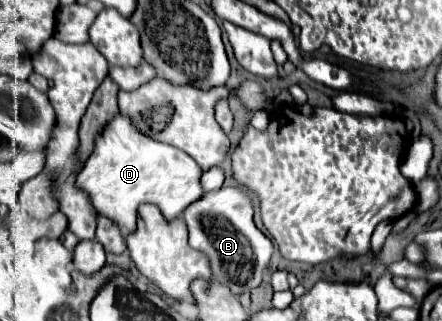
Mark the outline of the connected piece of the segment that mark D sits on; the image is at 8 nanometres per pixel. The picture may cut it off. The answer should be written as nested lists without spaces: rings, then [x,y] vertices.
[[[116,114],[94,138],[92,154],[84,162],[76,182],[90,194],[102,216],[112,218],[124,232],[132,232],[136,228],[138,204],[142,202],[156,204],[168,220],[176,218],[190,202],[196,202],[204,194],[200,174],[202,170],[186,152],[144,136],[130,118]]]

